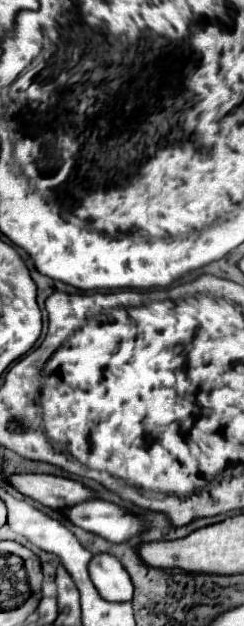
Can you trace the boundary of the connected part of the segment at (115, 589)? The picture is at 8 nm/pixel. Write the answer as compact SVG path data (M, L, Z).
M98 554L90 560L90 578L108 602L130 602L132 600L132 582L122 564L110 554Z

